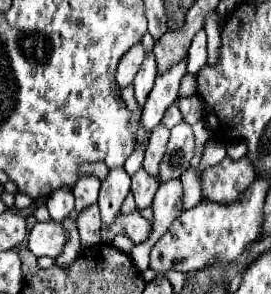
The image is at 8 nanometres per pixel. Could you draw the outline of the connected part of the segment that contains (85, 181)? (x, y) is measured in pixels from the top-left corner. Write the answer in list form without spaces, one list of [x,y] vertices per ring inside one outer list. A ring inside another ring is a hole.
[[[86,175],[86,177],[80,177],[78,183],[72,187],[72,193],[74,193],[74,205],[76,205],[76,211],[80,213],[82,209],[94,205],[98,201],[98,191],[100,191],[100,181],[92,175]]]

